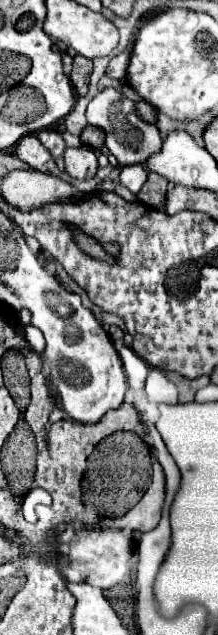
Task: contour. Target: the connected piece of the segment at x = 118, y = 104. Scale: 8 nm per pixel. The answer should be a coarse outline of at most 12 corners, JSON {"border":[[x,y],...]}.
{"border":[[118,88],[100,90],[86,108],[88,124],[120,166],[158,152],[156,124]]}

